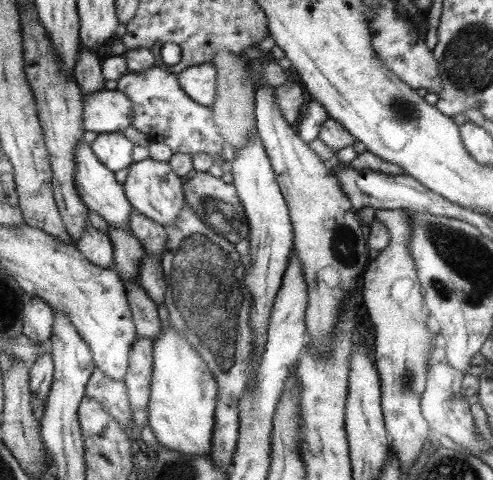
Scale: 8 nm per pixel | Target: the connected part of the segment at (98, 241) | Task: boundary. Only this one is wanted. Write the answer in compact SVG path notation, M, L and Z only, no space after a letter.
M91 224L87 225L84 237L77 241L76 247L93 265L100 268L115 268L114 247L110 238L96 230Z

